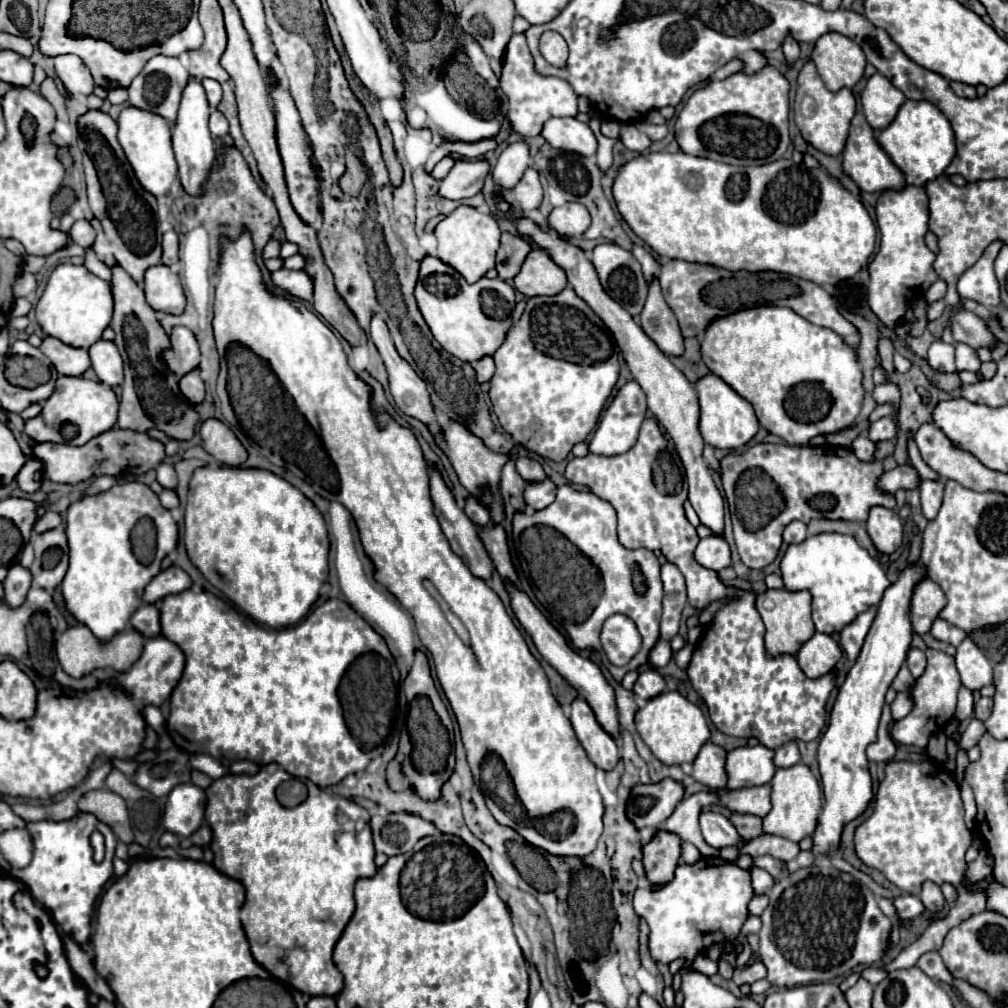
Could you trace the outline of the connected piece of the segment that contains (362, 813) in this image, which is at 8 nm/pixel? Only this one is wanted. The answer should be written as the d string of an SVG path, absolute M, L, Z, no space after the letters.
M272 763L272 765L262 765L256 775L226 775L226 777L220 777L206 789L206 821L208 821L208 825L212 827L212 833L214 833L212 845L210 845L212 851L214 851L214 867L224 875L234 877L236 881L240 881L246 887L246 903L244 903L244 907L240 911L240 919L242 919L242 927L246 931L246 937L250 941L250 949L252 949L254 959L264 969L268 969L274 977L278 977L280 981L286 981L286 983L294 985L300 993L306 993L310 997L318 997L318 995L334 997L334 995L338 995L342 991L344 977L342 977L342 973L336 969L336 965L332 961L332 951L334 951L334 945L338 943L338 939L342 937L348 921L354 915L354 907L356 907L354 905L354 883L360 877L372 877L376 873L374 845L372 845L372 833L370 833L370 825L368 825L370 815L368 815L366 809L362 809L354 801L338 797L338 795L330 795L330 793L322 791L320 787L316 787L309 780L305 780L308 788L306 801L300 803L294 809L286 809L276 799L276 787L289 779L291 779L289 773L284 771L278 764Z

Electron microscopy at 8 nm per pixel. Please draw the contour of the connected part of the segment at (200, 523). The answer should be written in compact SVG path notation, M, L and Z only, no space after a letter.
M200 467L200 469L196 469L192 479L190 479L190 491L188 491L188 503L186 503L186 539L184 541L186 541L188 557L194 563L194 567L216 589L220 589L236 607L240 607L252 619L256 619L256 621L260 621L260 623L264 623L272 629L296 625L300 619L304 619L306 613L310 611L310 607L314 605L314 601L318 599L318 591L320 591L322 583L328 579L330 539L328 539L328 529L326 529L326 523L324 523L324 517L320 515L320 511L314 507L314 503L300 489L296 489L286 479L282 479L282 477L278 477L278 475L264 469L242 467L218 467L218 469Z

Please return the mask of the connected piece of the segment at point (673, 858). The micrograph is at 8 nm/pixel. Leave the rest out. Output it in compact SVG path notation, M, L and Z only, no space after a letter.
M658 833L644 845L644 871L652 885L668 885L680 859L680 837L674 833Z

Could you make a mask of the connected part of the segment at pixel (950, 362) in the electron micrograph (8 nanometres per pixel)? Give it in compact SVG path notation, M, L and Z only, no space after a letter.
M934 341L928 349L928 359L932 369L942 371L942 373L954 373L956 365L954 365L954 345L948 345L944 341Z

